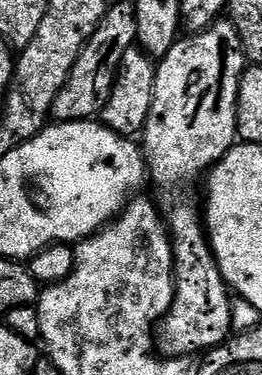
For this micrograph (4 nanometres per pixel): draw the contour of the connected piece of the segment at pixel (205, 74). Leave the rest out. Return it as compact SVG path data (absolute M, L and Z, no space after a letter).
M218 22L203 32L178 39L177 43L171 46L169 53L160 57L156 65L151 114L147 114L143 129L143 155L151 173L151 184L153 180L158 194L161 195L159 208L173 241L173 307L167 315L161 317L155 328L155 348L165 358L190 358L189 356L195 355L196 352L205 354L218 344L224 344L231 336L231 289L225 283L217 259L213 256L213 247L209 244L199 200L193 197L193 183L200 178L201 172L202 176L208 173L214 164L219 163L235 147L235 141L238 139L237 95L246 67L245 47L241 45L237 28L231 22Z

